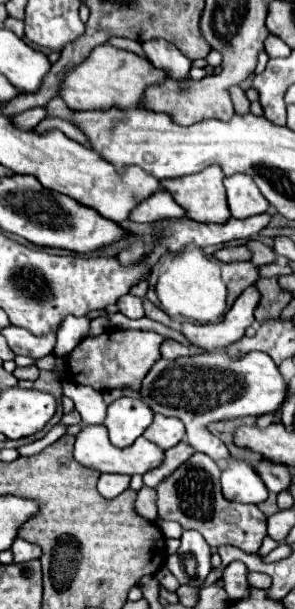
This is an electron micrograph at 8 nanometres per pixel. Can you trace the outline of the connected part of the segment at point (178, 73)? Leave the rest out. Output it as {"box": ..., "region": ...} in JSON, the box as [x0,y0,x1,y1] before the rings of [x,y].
{"box":[143,41,191,81],"region":[[[149,41],[149,43],[143,43],[143,49],[147,53],[147,59],[157,69],[163,69],[169,79],[175,79],[175,81],[191,79],[189,77],[191,61],[173,43],[169,43],[169,41]]]}

